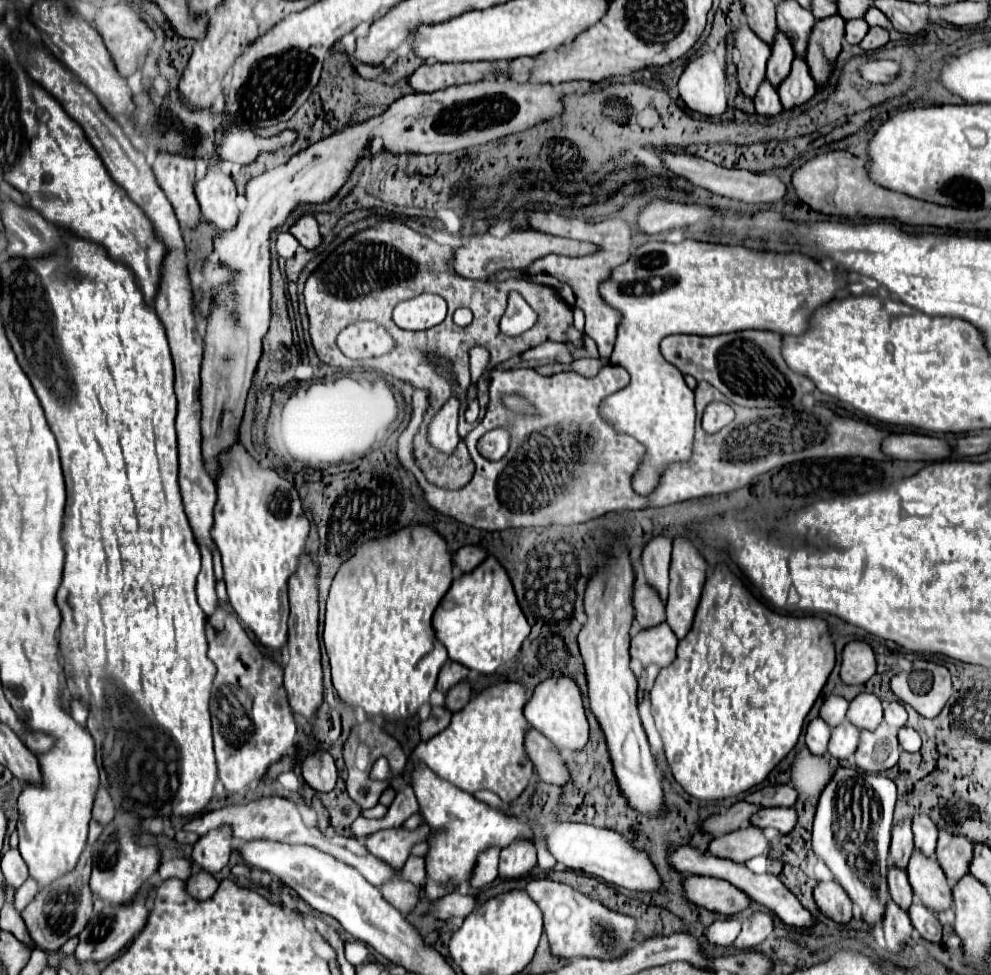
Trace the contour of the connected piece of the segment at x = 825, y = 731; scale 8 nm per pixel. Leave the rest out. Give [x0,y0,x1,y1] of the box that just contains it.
[805,718,831,754]

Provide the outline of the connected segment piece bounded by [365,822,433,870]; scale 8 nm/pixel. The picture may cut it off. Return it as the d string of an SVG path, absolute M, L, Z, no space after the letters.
M423 822L419 824L415 830L409 828L389 828L389 830L379 830L375 834L371 834L367 838L367 848L371 854L379 856L381 860L385 860L387 864L391 864L393 868L401 868L405 864L405 860L409 858L409 850L419 844L425 842L429 836L433 834L433 828Z

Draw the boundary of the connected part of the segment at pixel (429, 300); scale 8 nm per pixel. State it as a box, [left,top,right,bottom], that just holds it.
[393,296,447,330]

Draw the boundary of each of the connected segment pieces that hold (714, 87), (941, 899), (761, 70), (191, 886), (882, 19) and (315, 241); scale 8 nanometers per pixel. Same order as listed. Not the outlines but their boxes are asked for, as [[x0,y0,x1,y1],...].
[[677,52,727,116],[907,852,951,914],[735,28,771,98],[187,870,219,900],[865,6,889,28],[291,216,321,250]]

